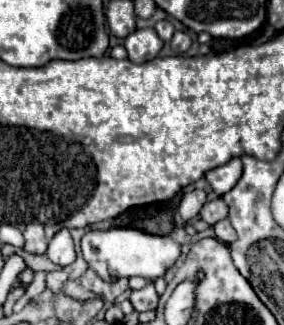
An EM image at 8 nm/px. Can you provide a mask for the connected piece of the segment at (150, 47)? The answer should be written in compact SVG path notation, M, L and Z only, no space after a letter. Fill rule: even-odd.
M151 27L137 29L125 39L125 49L133 63L147 63L159 55L163 41L159 39L157 31Z

